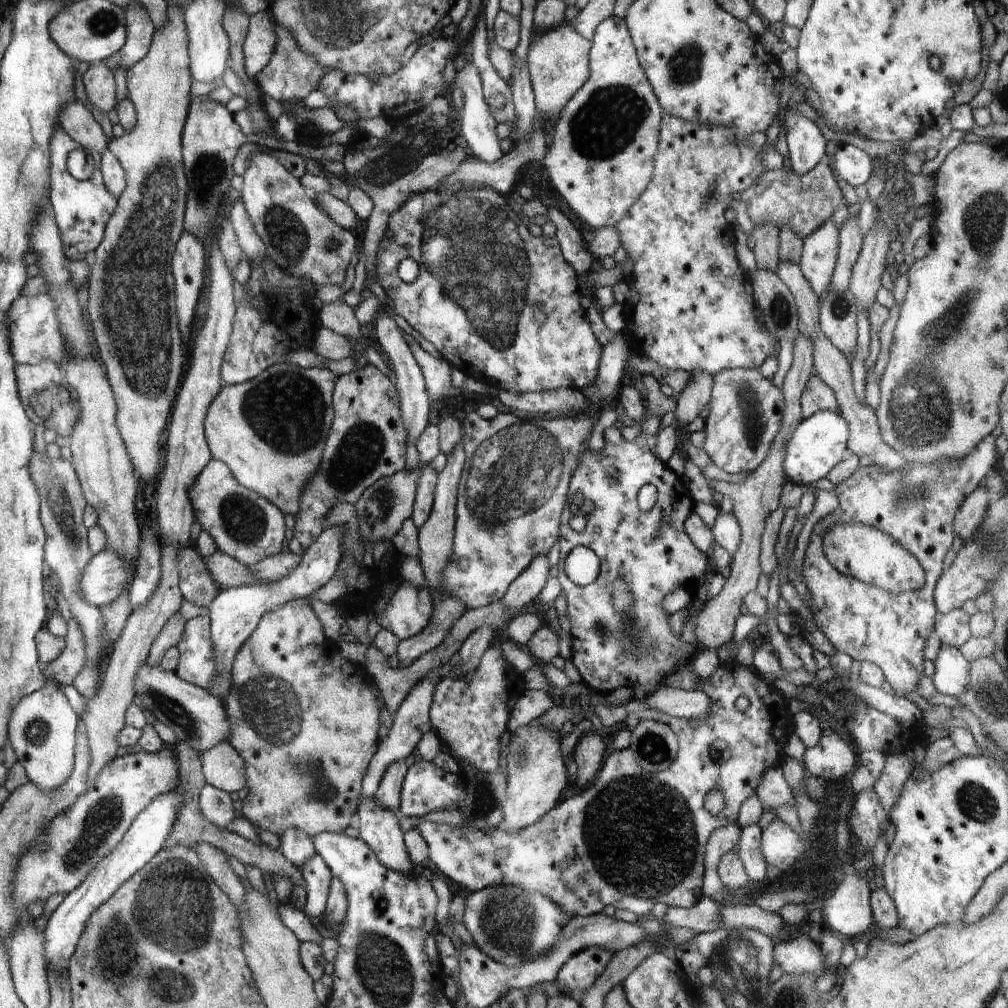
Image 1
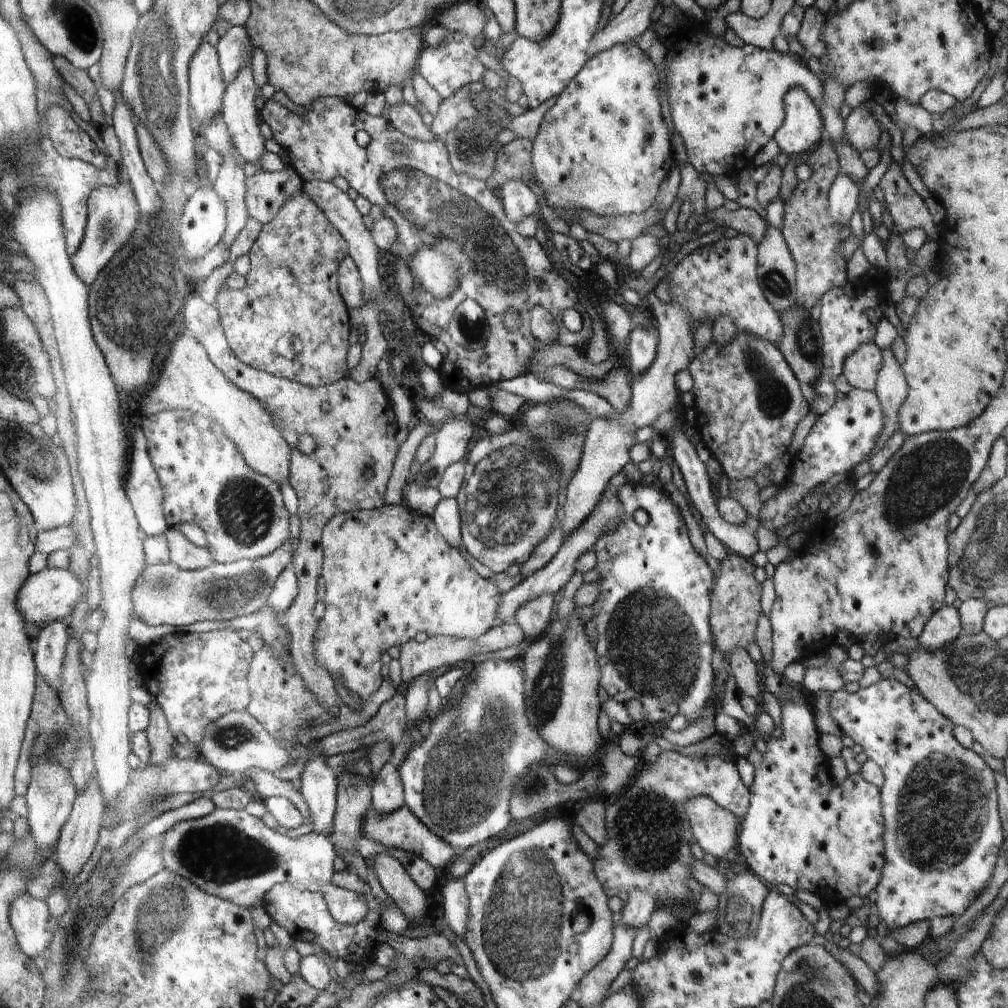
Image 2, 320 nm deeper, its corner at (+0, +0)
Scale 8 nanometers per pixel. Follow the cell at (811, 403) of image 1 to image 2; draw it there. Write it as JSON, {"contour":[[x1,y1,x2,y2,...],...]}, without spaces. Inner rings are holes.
{"contour":[[792,306,779,317,783,331,776,346,799,382,811,385,823,369,823,336,818,316,815,310]]}

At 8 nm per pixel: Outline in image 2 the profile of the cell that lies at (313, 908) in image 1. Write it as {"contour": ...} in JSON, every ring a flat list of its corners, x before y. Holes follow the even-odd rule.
{"contour":[[215,808,202,818,175,822,161,834,159,854,163,862,162,869,172,876,192,881,192,884,203,889,205,893,244,908,261,902,268,890,277,884,288,883,300,890,320,891,331,882,339,868,337,852,330,835,312,832,295,838,288,837,274,831,262,819,245,810]]}

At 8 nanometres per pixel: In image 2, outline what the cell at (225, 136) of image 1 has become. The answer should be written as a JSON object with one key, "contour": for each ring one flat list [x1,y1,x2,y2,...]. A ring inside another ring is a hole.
{"contour":[[204,38,190,59,190,106,200,128,204,128,222,110,222,92,227,88,220,78,216,49]]}

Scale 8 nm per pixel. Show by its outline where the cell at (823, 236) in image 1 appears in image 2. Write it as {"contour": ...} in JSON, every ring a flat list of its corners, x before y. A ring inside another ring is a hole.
{"contour":[[840,173,829,190,829,213,839,225,848,225,852,214,858,209,861,184]]}

